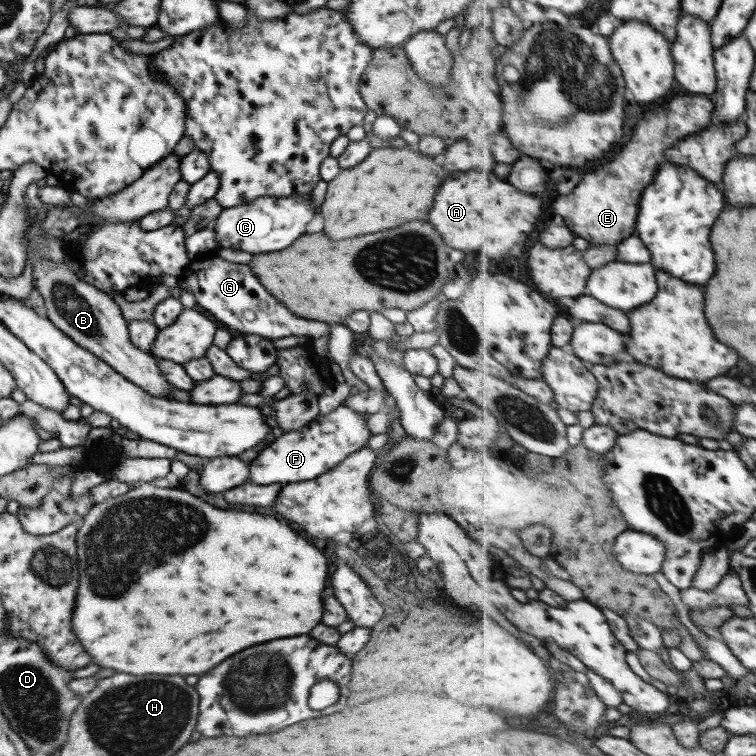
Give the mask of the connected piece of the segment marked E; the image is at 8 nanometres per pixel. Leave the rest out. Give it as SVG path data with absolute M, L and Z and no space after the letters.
M677 96L659 110L647 112L621 154L597 172L583 176L571 194L561 196L555 202L555 212L565 218L565 225L575 230L577 236L594 245L618 246L625 239L638 236L635 222L638 223L639 200L643 190L667 162L666 153L671 148L691 134L701 133L712 126L714 108L712 96Z

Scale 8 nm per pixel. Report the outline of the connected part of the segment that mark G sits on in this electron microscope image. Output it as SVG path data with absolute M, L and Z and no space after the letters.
M218 256L209 260L199 260L199 270L191 268L191 274L183 273L176 282L176 293L189 292L199 308L213 315L215 320L224 324L227 330L255 334L275 340L284 336L304 336L310 340L329 336L329 323L313 322L311 319L299 318L289 314L269 292L257 282L255 274L246 264L225 261Z

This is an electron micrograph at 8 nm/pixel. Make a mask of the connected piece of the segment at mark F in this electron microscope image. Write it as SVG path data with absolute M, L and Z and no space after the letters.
M340 404L326 415L317 415L307 426L299 430L289 430L266 443L263 449L249 463L251 484L287 484L313 480L325 470L339 464L347 454L359 450L367 444L371 432L366 427L363 416Z

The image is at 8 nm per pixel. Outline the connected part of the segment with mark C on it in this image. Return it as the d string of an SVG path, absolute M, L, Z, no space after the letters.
M295 194L285 198L263 196L239 206L221 209L211 230L215 234L217 249L231 248L251 255L275 252L287 248L297 236L301 236L307 222L313 220L313 204L308 196Z

